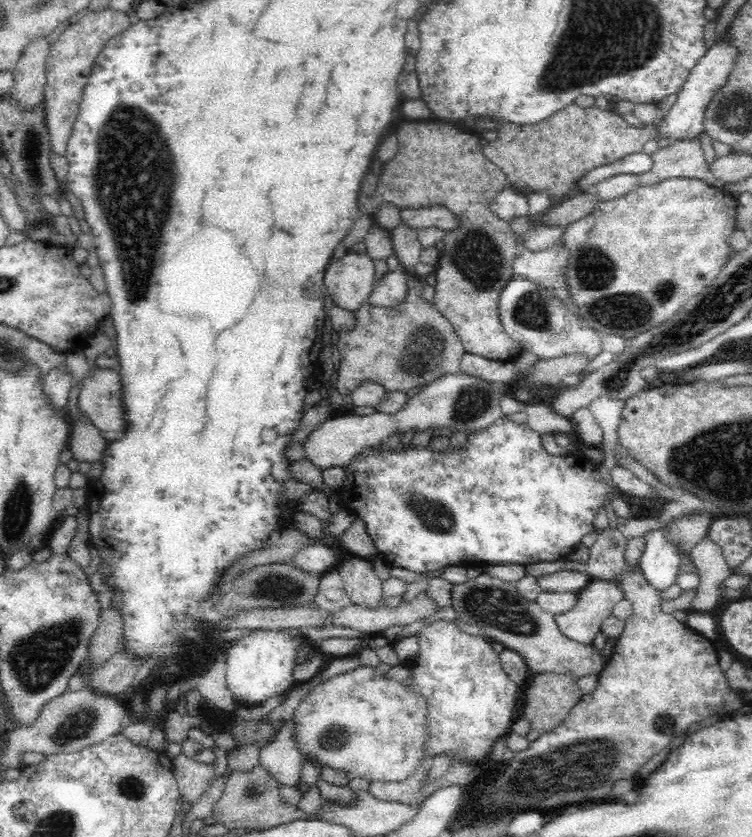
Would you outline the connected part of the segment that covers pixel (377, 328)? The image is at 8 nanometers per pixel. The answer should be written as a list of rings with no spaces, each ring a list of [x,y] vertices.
[[[403,269],[407,286],[406,296],[392,308],[360,305],[354,314],[354,328],[344,328],[338,333],[340,368],[335,389],[350,394],[364,380],[380,382],[390,390],[408,392],[426,386],[446,374],[455,374],[465,354],[454,325],[436,305],[424,298],[425,279]]]

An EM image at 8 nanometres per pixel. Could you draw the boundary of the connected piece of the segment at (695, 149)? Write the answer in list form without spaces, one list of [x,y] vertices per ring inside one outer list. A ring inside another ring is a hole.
[[[698,138],[672,141],[652,155],[654,166],[650,170],[635,174],[638,187],[651,187],[652,184],[666,181],[669,177],[692,177],[716,187],[724,186],[724,182],[716,180],[710,174]]]

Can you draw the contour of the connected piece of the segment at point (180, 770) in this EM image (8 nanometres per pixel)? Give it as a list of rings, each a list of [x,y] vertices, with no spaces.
[[[178,754],[171,760],[175,779],[180,791],[180,797],[186,803],[196,804],[199,798],[209,788],[214,776],[214,764],[204,764],[184,755]]]

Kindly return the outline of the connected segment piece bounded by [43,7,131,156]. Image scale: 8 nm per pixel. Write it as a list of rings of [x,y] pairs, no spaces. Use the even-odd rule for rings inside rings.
[[[87,10],[71,20],[71,24],[60,34],[50,48],[43,100],[47,107],[48,129],[50,129],[52,152],[64,156],[73,124],[79,114],[79,104],[92,74],[97,54],[115,34],[128,29],[131,24],[128,12],[111,10]]]

